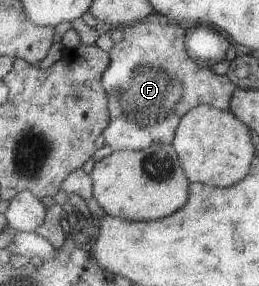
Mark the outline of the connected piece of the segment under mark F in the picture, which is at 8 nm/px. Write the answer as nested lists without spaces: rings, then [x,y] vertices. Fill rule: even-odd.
[[[152,17],[130,24],[122,30],[123,37],[115,42],[109,54],[108,66],[100,81],[107,96],[109,123],[102,130],[105,144],[113,151],[136,151],[152,143],[171,144],[175,128],[181,116],[198,105],[210,105],[220,110],[229,110],[228,101],[235,89],[226,75],[217,75],[211,69],[198,66],[185,52],[185,25],[169,24]]]

